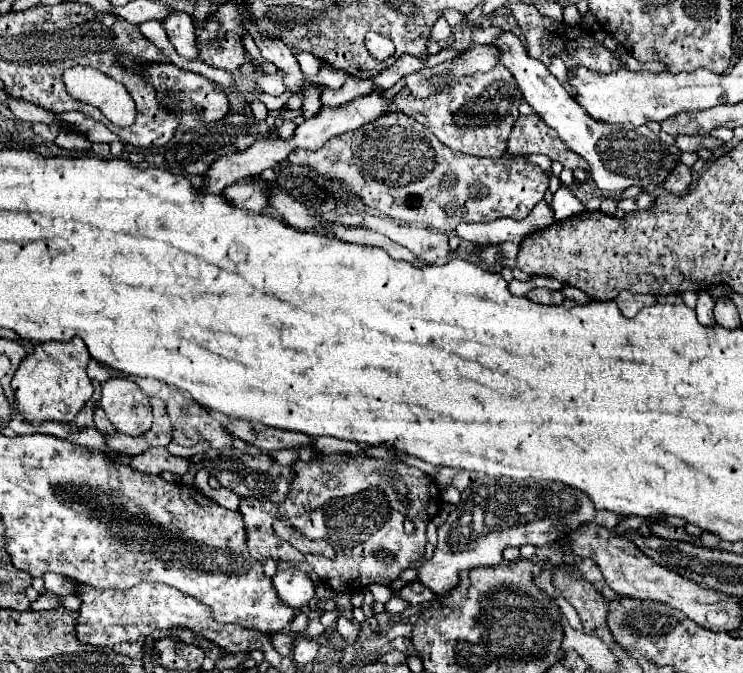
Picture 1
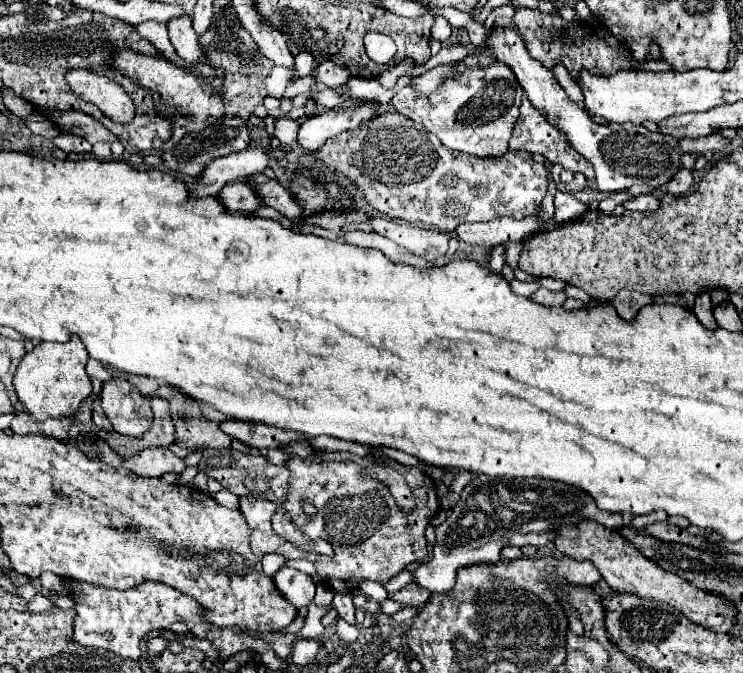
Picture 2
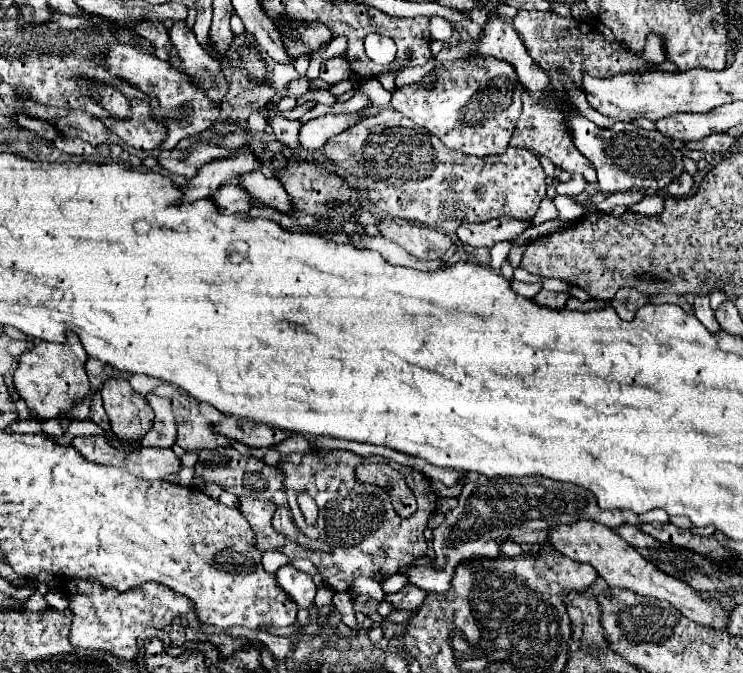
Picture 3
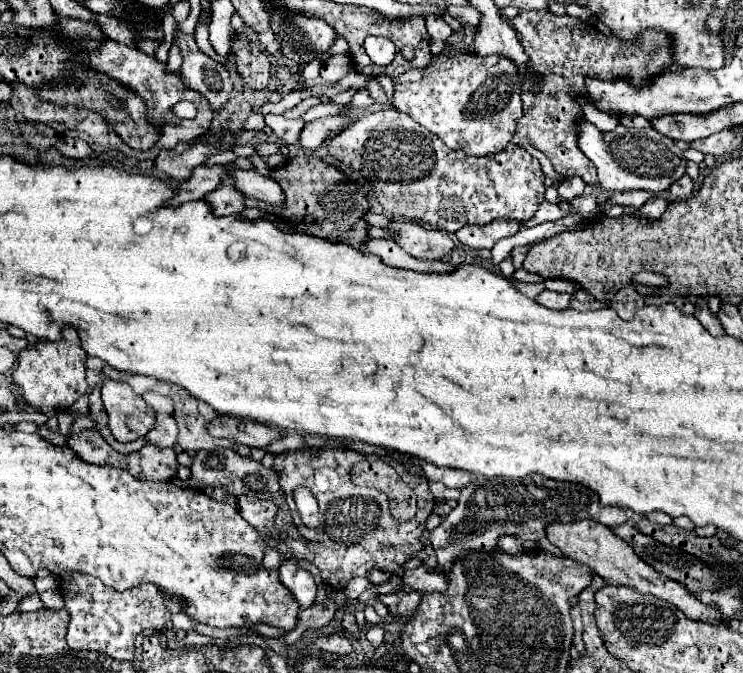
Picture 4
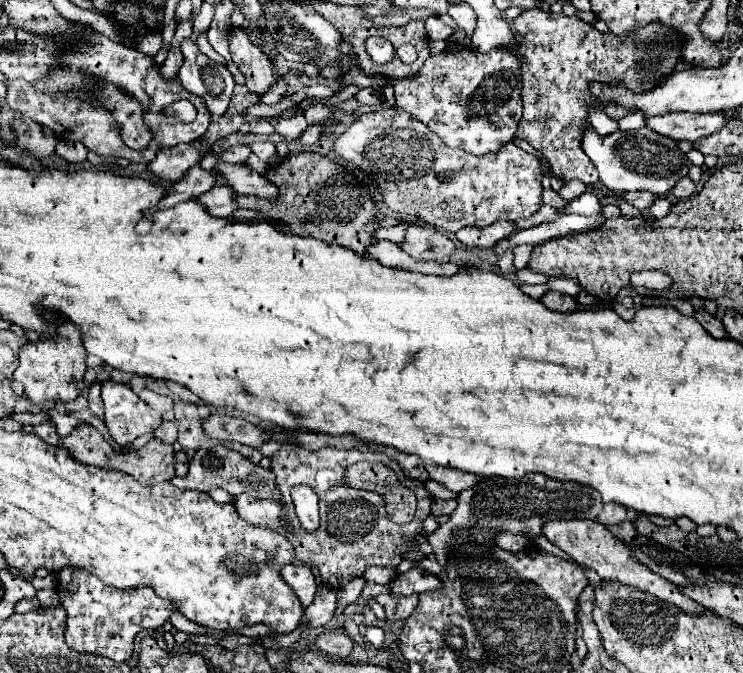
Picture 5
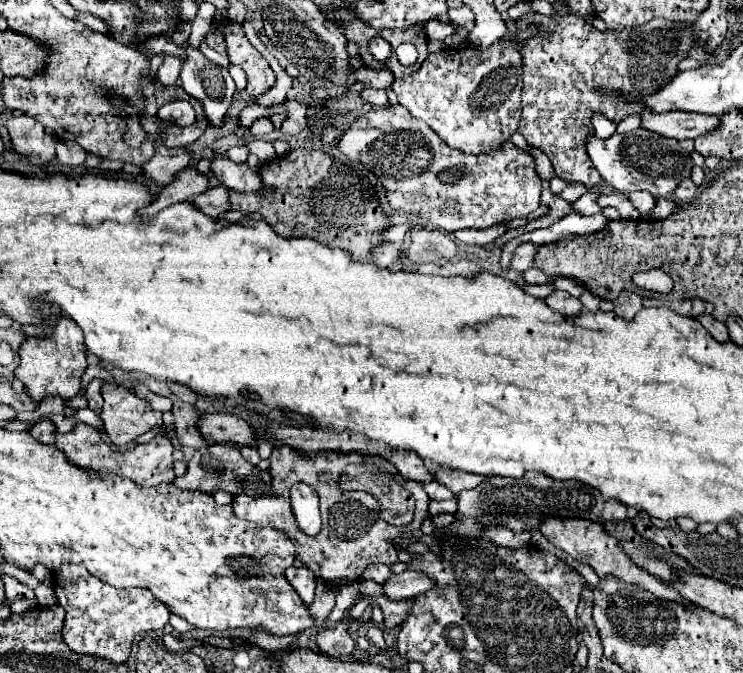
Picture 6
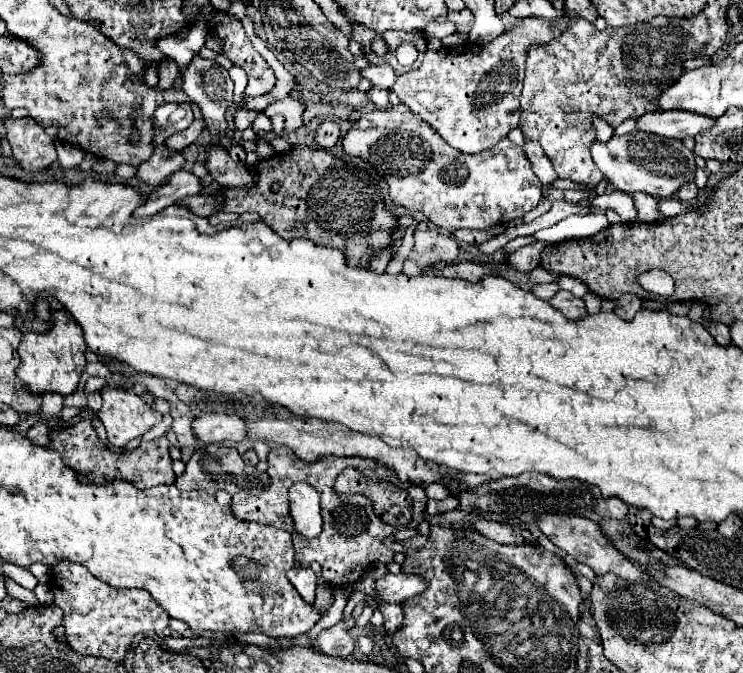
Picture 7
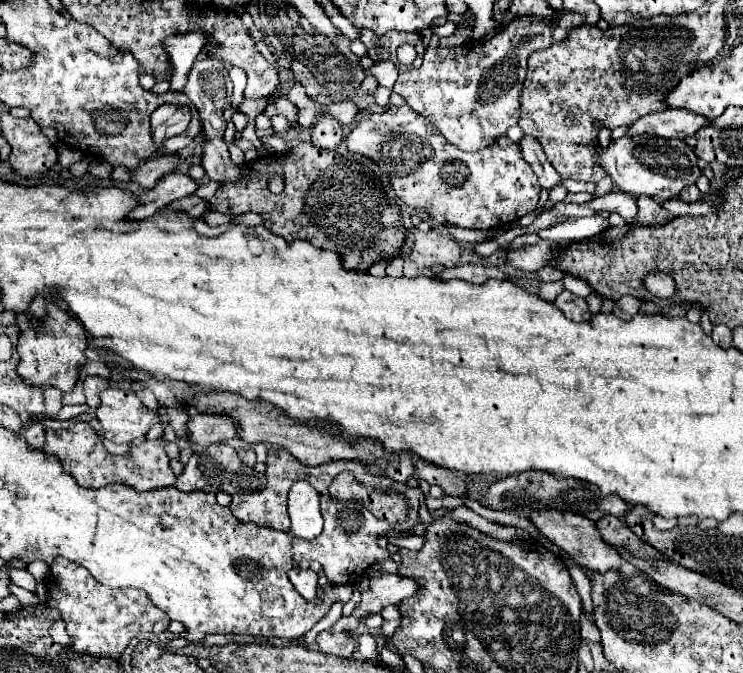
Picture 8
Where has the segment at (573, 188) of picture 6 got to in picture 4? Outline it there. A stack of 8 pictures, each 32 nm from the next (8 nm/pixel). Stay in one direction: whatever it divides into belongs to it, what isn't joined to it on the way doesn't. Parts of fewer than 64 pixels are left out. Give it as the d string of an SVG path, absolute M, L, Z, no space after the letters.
M580 176L578 178L570 178L570 180L564 180L564 182L560 182L557 187L557 192L562 196L562 198L566 198L566 200L572 200L572 198L576 198L576 196L582 196L582 192L584 192L586 183Z

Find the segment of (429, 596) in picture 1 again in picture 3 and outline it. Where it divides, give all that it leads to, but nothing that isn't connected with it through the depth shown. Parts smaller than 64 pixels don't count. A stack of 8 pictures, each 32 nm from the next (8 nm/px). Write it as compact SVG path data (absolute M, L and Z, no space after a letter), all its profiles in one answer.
M406 584L400 592L386 594L384 600L392 602L398 610L416 610L424 598L426 598L426 592L422 592L420 588L416 588L412 584Z

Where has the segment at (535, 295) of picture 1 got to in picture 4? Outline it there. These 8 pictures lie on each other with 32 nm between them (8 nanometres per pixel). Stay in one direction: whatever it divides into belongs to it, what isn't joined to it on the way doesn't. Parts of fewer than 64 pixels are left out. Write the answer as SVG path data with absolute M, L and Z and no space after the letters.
M544 290L536 298L536 302L538 304L544 304L546 308L552 308L552 310L566 310L568 308L568 302L570 302L570 294L558 294L558 292Z

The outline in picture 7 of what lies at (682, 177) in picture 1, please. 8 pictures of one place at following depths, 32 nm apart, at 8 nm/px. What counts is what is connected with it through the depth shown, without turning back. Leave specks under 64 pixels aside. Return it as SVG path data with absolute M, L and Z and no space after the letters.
M694 182L682 184L682 186L680 186L680 190L676 192L676 196L678 196L678 200L680 200L680 202L690 204L690 202L698 196L698 188L696 188L696 184L694 184Z

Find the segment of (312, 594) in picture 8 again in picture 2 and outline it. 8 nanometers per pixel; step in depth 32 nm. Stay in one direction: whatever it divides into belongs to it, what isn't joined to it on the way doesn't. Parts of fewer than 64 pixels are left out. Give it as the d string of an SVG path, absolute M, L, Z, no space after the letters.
M282 566L274 574L274 582L284 600L290 602L294 608L306 608L314 598L314 582L308 574L300 570Z

